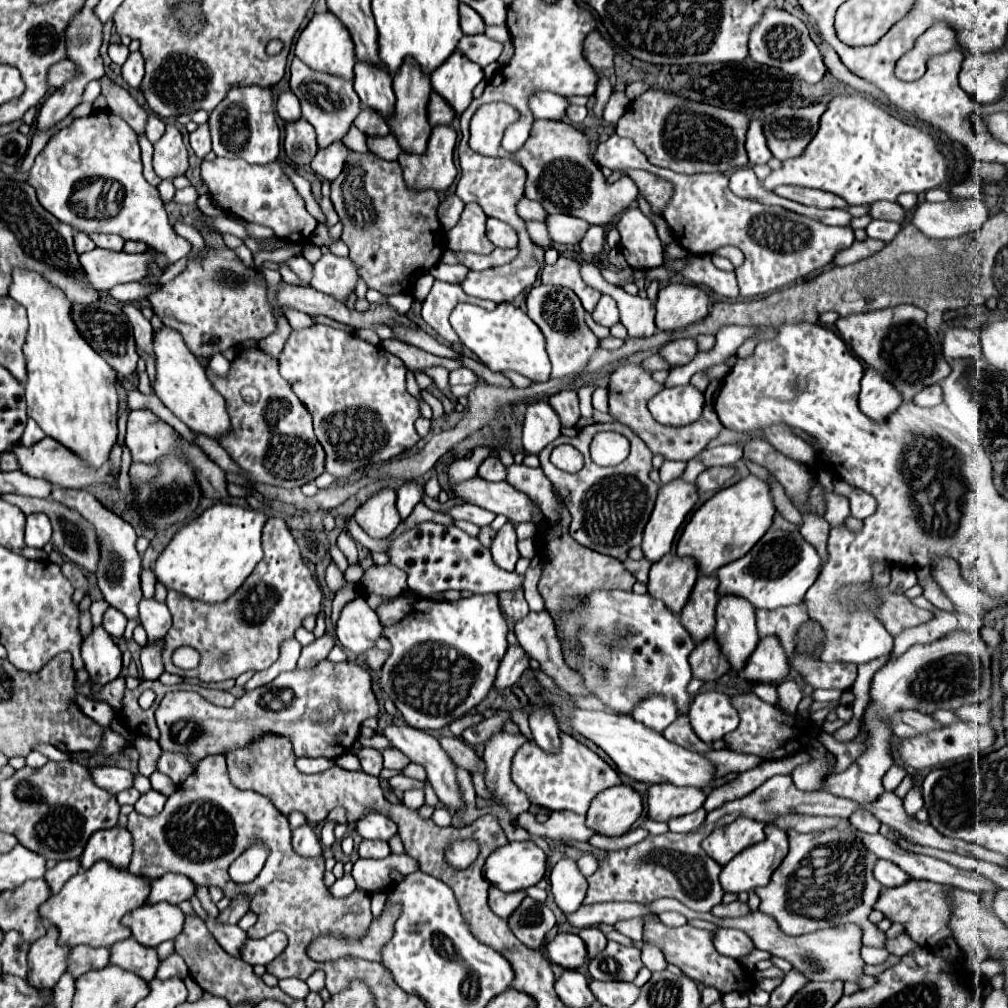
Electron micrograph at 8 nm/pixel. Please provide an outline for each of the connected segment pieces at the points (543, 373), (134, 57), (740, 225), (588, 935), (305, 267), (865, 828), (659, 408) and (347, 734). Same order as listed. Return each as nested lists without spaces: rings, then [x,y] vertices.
[[[504,302],[492,312],[472,304],[458,304],[450,316],[450,324],[460,336],[460,342],[466,344],[466,348],[470,348],[490,370],[514,370],[534,382],[546,382],[550,378],[550,360],[544,336],[540,328],[514,304]]]
[[[130,52],[128,60],[122,64],[122,76],[130,86],[134,86],[134,88],[140,86],[142,78],[144,78],[144,60],[142,60],[140,52]]]
[[[614,133],[606,142],[600,142],[594,152],[594,162],[610,170],[640,168],[656,176],[662,176],[674,184],[674,196],[664,210],[664,220],[668,222],[674,240],[692,254],[712,254],[714,250],[730,244],[738,246],[746,260],[736,270],[740,296],[765,295],[798,277],[808,276],[812,270],[824,268],[832,262],[834,254],[850,248],[854,242],[854,230],[850,226],[828,226],[812,218],[794,214],[780,206],[766,206],[756,200],[738,198],[728,188],[728,178],[724,174],[678,174],[668,168],[660,168],[648,162],[648,158],[634,146],[630,138],[620,138]]]
[[[594,926],[582,928],[578,936],[584,940],[584,944],[588,948],[588,960],[586,962],[590,962],[594,956],[598,956],[606,948],[606,936],[602,932],[598,932],[598,928],[594,928]]]
[[[290,258],[288,266],[296,272],[296,276],[304,282],[312,280],[312,264],[306,258]]]
[[[856,810],[852,816],[850,816],[850,822],[860,830],[860,832],[868,832],[868,834],[876,834],[878,828],[880,828],[880,820],[868,812],[868,810]]]
[[[692,384],[664,388],[648,402],[648,410],[652,412],[652,416],[666,426],[692,424],[702,416],[702,408],[704,394]]]
[[[322,660],[310,670],[282,672],[276,680],[272,680],[272,684],[244,692],[244,696],[240,696],[232,708],[214,706],[208,700],[204,700],[198,692],[186,692],[186,690],[168,692],[156,710],[156,722],[162,734],[160,748],[164,752],[186,754],[188,760],[192,760],[192,764],[198,764],[204,756],[210,754],[230,752],[232,748],[248,748],[252,742],[256,742],[260,736],[266,734],[288,738],[292,742],[296,756],[308,756],[308,758],[324,756],[336,760],[338,756],[350,752],[360,734],[360,724],[376,714],[378,714],[378,700],[372,692],[370,672],[356,662]]]

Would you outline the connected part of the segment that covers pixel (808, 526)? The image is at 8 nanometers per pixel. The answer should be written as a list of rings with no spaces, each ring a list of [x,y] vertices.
[[[814,514],[804,516],[804,526],[802,526],[800,534],[808,544],[812,544],[816,548],[818,556],[822,558],[822,566],[828,562],[828,550],[826,550],[828,532],[830,532],[830,524],[824,518],[814,516]]]

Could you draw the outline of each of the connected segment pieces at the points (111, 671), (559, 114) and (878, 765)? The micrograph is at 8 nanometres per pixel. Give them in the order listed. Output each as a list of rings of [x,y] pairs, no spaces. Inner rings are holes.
[[[96,626],[92,634],[84,638],[82,658],[92,684],[108,684],[118,678],[122,670],[122,652],[102,626]]]
[[[536,92],[530,98],[530,108],[534,118],[542,118],[542,120],[562,120],[566,116],[566,108],[570,106],[570,102],[558,94],[552,92]]]
[[[950,632],[948,636],[938,638],[936,642],[930,644],[914,644],[910,646],[902,656],[888,660],[886,666],[882,666],[870,680],[870,704],[864,712],[862,718],[862,728],[860,732],[866,734],[864,740],[864,752],[840,774],[832,776],[828,786],[830,794],[836,796],[854,796],[854,802],[858,802],[860,806],[872,802],[870,796],[880,796],[884,794],[884,786],[882,786],[882,778],[888,772],[888,768],[894,764],[892,758],[892,750],[890,750],[890,740],[894,736],[892,728],[888,726],[888,720],[900,712],[900,710],[918,710],[922,714],[932,714],[936,710],[958,710],[964,704],[982,704],[990,698],[992,694],[992,648],[986,646],[986,642],[982,640],[980,634],[970,634],[970,632]]]

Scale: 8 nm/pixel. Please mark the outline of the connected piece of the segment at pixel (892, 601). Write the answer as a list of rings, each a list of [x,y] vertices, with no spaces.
[[[874,586],[874,588],[884,598],[884,604],[880,606],[878,616],[892,636],[900,634],[904,628],[918,626],[934,618],[930,610],[922,610],[914,606],[904,594],[892,594],[888,588],[880,588],[880,586]]]

